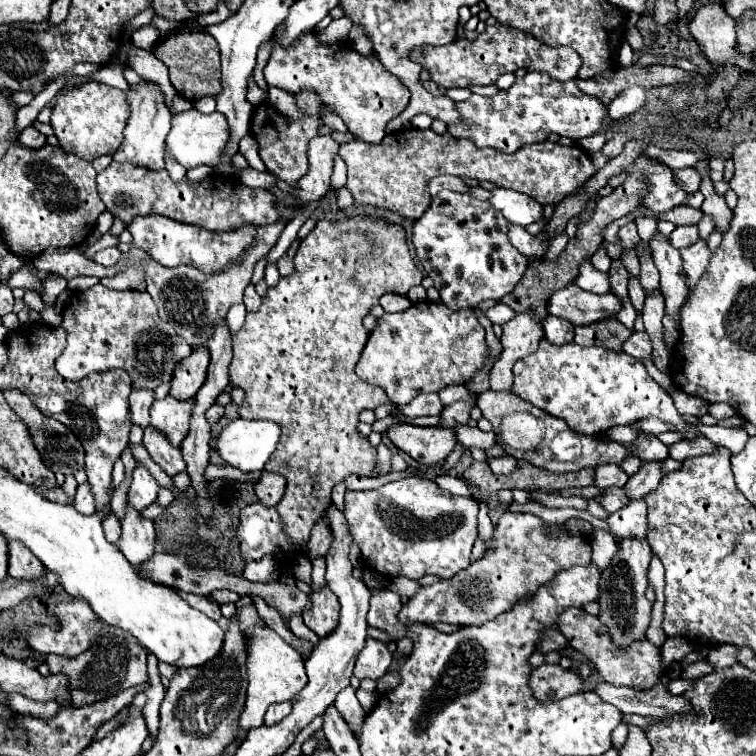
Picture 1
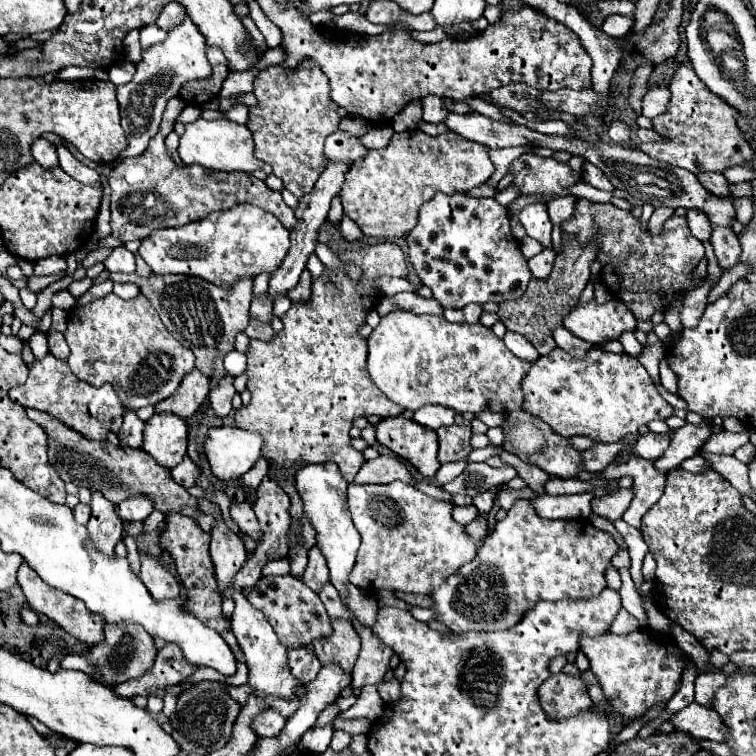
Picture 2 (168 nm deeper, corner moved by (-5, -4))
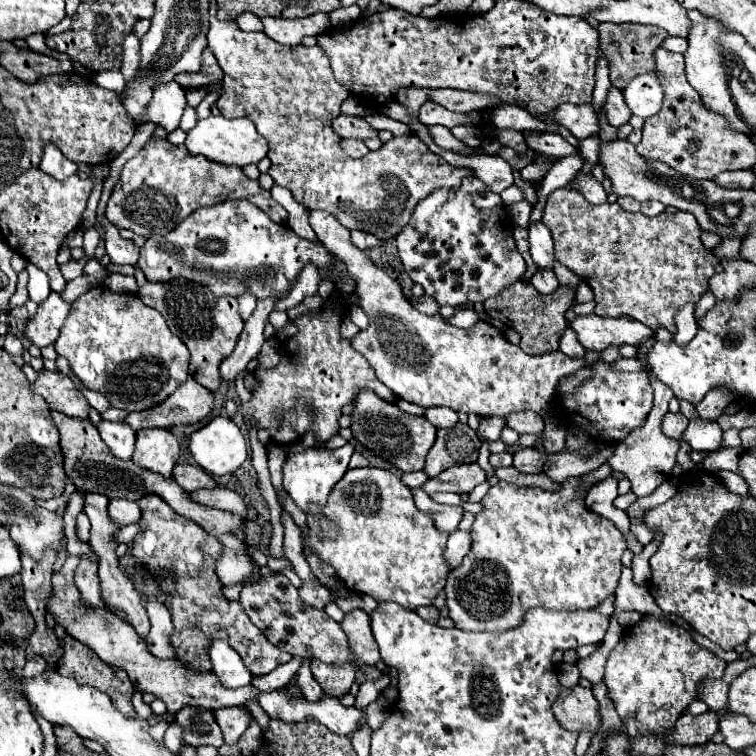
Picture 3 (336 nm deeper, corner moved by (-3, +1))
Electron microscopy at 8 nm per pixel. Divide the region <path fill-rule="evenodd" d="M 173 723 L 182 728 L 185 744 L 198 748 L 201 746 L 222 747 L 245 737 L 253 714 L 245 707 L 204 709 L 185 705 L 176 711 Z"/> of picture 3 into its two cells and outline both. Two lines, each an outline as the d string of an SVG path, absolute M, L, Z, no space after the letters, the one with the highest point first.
M185 705L176 711L173 723L182 728L182 740L185 744L198 748L201 746L222 747L223 732L217 720L214 709L204 709L198 706Z
M227 707L215 710L215 720L223 732L224 744L231 744L245 737L254 716L245 707Z

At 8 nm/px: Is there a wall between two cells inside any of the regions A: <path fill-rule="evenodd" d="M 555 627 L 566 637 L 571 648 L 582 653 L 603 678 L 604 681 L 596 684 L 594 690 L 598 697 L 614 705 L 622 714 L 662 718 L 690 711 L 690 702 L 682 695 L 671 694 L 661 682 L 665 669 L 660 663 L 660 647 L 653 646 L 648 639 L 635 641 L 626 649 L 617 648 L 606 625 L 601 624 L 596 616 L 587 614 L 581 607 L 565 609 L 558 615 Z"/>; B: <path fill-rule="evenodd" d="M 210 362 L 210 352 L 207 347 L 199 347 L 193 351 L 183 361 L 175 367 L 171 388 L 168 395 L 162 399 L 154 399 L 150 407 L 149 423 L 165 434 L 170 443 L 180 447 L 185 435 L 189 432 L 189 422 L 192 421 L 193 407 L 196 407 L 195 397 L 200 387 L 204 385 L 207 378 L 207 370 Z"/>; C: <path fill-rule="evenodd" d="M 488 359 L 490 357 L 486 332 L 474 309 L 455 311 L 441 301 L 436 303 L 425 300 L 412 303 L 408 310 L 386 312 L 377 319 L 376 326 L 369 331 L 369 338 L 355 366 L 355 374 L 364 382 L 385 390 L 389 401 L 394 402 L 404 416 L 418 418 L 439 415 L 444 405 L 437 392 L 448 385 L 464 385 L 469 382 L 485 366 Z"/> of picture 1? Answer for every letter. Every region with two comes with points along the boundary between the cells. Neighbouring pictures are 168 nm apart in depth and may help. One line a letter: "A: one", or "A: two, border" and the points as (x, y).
A: two, border (604, 681), (609, 681), (615, 685), (630, 685), (639, 689), (650, 687), (660, 681)
B: two, border (168, 393), (180, 400), (194, 398)
C: two, border (436, 393), (422, 392), (415, 395), (406, 404), (398, 406)

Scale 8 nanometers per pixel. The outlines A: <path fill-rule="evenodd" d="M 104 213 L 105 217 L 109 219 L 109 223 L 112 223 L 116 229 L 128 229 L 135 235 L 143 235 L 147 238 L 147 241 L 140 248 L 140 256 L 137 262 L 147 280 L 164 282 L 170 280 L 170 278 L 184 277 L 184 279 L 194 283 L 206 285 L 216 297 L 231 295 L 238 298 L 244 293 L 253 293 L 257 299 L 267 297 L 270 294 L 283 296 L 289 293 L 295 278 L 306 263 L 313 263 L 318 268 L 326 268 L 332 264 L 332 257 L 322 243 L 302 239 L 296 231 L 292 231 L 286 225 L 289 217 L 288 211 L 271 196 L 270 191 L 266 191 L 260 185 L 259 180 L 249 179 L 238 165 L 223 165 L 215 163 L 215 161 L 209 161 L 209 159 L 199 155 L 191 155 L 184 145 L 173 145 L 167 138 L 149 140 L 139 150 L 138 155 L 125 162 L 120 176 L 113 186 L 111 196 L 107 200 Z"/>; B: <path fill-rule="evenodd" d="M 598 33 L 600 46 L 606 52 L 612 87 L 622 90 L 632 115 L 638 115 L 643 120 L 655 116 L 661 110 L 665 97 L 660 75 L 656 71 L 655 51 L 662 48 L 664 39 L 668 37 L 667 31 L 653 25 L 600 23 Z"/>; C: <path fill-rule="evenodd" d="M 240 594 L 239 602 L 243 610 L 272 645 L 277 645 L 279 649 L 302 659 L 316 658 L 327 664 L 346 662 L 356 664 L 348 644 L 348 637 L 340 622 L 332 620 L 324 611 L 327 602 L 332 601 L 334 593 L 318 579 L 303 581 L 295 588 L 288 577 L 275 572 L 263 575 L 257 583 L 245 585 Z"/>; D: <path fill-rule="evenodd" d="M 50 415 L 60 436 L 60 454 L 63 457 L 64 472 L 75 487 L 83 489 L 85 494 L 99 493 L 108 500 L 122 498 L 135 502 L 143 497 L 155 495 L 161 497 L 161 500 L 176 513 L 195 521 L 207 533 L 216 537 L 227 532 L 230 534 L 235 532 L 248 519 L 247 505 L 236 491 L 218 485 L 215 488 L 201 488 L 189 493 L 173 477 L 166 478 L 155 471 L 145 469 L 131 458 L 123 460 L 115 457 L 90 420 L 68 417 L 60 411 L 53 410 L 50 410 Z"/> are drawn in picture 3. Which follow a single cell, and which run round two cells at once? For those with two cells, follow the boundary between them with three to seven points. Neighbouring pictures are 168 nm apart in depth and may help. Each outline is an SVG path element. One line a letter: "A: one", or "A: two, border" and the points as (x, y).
A: two, border (285, 224), (272, 220), (250, 200), (228, 198), (196, 208), (165, 234), (147, 238)
B: two, border (655, 70), (649, 70), (635, 76), (621, 89)
C: two, border (298, 588), (298, 595), (303, 600), (315, 607), (323, 608)
D: two, border (190, 493), (195, 500), (240, 516), (244, 520)

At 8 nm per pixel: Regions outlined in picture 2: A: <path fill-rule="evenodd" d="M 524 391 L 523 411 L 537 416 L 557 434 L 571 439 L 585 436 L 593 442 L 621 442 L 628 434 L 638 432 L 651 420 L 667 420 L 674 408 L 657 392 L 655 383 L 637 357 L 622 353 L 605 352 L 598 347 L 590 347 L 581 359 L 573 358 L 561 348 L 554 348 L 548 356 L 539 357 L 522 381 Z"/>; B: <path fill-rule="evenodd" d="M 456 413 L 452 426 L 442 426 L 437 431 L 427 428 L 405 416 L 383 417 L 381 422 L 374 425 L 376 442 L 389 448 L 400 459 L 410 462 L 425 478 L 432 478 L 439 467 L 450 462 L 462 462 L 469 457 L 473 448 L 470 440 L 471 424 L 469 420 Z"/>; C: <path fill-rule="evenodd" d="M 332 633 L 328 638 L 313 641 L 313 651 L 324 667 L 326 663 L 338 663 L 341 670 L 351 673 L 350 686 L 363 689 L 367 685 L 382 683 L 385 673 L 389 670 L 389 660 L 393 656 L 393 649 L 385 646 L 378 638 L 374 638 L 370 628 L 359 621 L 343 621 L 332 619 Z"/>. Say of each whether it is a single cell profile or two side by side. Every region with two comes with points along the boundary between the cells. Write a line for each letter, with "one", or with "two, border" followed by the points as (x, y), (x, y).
A: one
B: two, border (436, 431), (436, 458), (442, 464)
C: two, border (352, 621), (352, 628), (359, 639), (359, 650), (351, 673)

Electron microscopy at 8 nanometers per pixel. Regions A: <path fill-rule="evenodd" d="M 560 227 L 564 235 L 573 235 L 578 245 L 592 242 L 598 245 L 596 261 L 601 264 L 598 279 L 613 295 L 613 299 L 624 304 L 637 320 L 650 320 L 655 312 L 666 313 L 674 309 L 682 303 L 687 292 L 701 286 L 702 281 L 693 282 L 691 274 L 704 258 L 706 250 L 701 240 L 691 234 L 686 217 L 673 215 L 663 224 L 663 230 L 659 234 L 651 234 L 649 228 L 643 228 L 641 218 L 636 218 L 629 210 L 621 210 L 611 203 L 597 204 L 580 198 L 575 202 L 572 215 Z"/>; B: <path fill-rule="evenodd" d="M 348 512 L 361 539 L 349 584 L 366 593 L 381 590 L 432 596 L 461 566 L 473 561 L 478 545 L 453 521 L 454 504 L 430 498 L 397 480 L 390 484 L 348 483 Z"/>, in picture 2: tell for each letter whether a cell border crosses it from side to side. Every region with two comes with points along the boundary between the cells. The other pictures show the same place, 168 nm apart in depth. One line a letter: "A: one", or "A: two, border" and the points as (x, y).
A: one
B: one

